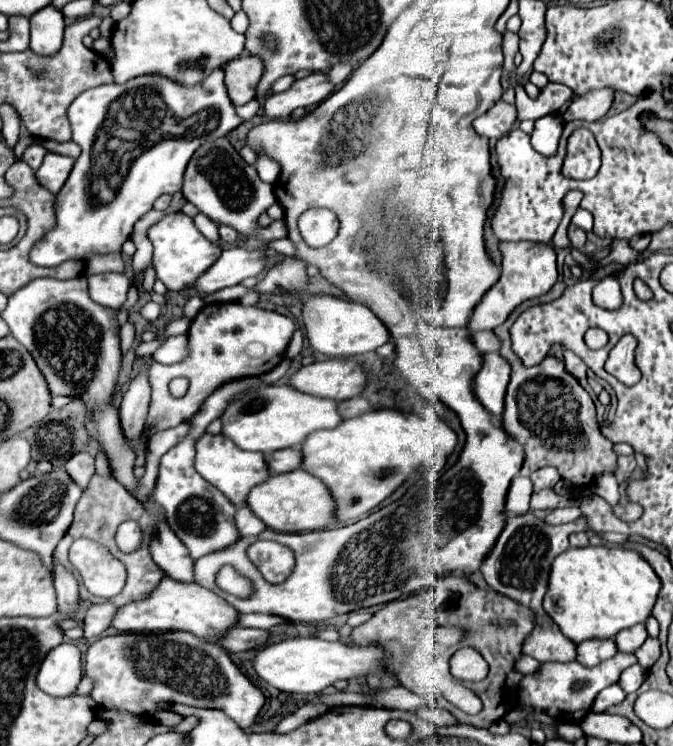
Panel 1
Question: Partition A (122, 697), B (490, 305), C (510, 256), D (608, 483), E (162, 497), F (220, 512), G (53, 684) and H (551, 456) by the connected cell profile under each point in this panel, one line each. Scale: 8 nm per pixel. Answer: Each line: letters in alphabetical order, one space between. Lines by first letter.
A
B C
D
E F
G
H

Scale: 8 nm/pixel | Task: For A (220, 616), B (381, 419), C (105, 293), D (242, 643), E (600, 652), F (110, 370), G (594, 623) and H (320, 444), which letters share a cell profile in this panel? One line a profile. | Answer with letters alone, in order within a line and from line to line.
A
B H
C
D
E
F
G

